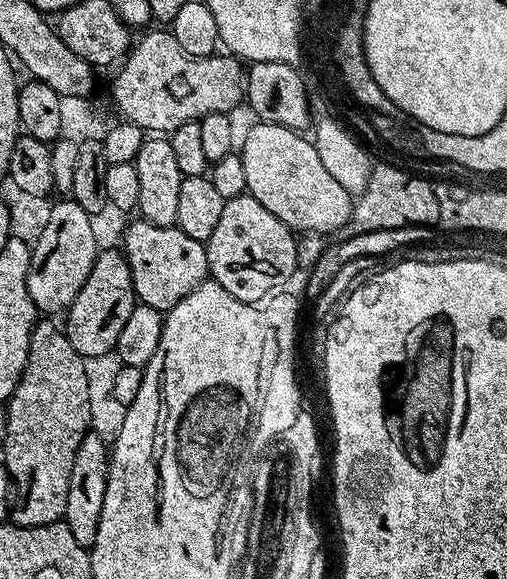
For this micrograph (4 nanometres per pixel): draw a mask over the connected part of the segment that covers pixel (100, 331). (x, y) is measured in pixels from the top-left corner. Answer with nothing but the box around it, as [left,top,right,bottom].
[65,248,137,359]

